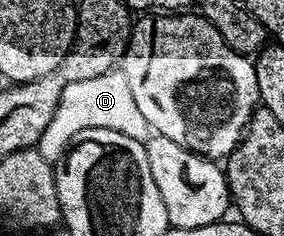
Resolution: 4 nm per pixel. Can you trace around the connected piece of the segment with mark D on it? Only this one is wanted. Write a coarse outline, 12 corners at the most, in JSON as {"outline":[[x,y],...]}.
{"outline":[[114,71],[71,83],[35,148],[55,163],[87,127],[131,139],[147,119]]}

